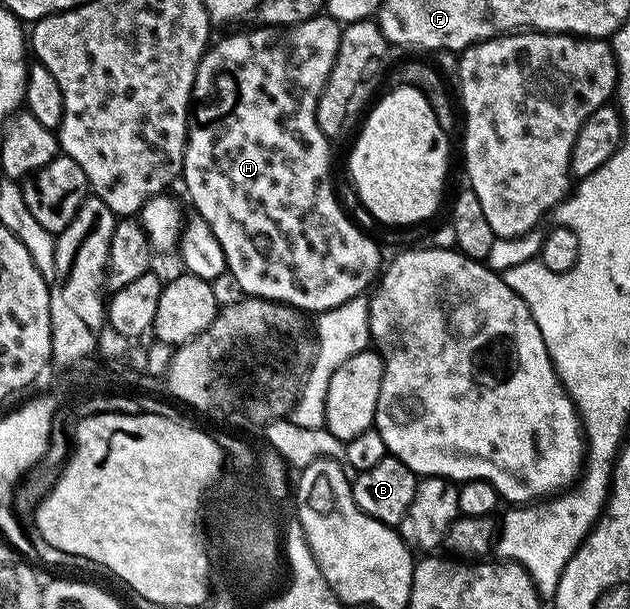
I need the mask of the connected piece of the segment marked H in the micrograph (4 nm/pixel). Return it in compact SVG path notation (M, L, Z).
M315 16L291 26L262 24L257 27L259 30L242 30L239 34L230 34L227 38L220 39L219 42L217 39L207 49L198 66L196 82L197 97L200 96L202 99L199 102L197 99L190 111L186 128L186 151L180 175L181 181L186 181L186 190L190 193L191 204L198 209L195 210L197 217L208 222L208 227L212 228L212 232L219 240L226 257L229 277L234 277L235 284L242 289L241 293L252 298L266 298L269 302L285 302L287 306L293 306L295 310L303 312L331 310L348 300L365 295L380 274L377 244L368 235L361 234L350 223L349 216L342 211L342 206L338 203L337 196L334 195L334 182L330 179L331 143L324 136L324 132L320 132L320 124L316 120L316 108L322 95L322 89L332 72L332 64L338 55L338 47L333 41L322 42L320 19L321 17Z

